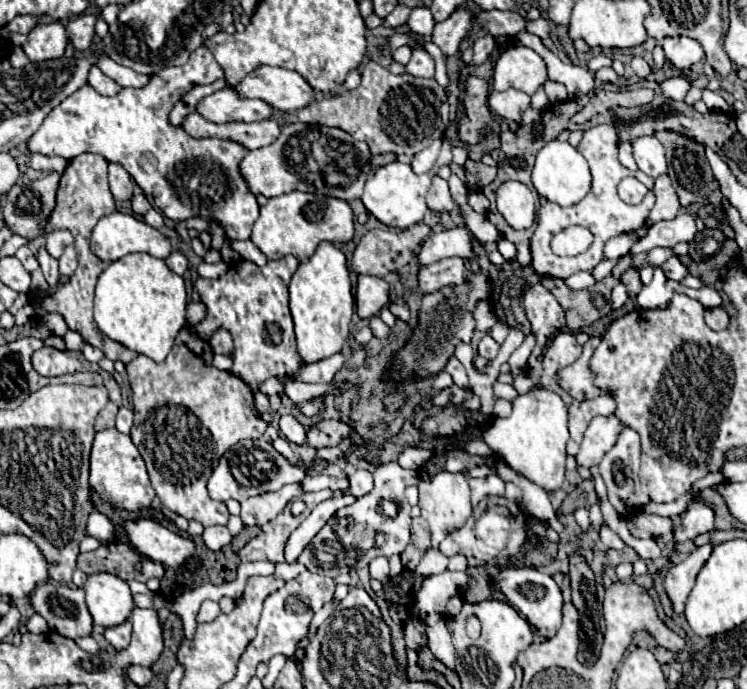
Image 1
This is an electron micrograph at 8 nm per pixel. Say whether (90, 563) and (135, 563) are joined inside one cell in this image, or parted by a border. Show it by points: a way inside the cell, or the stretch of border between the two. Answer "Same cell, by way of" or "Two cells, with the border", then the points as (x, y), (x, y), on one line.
Same cell, by way of (112, 563)

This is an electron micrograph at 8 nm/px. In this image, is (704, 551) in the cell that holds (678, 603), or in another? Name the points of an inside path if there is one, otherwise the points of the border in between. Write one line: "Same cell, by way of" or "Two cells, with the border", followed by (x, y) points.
Same cell, by way of (682, 576)

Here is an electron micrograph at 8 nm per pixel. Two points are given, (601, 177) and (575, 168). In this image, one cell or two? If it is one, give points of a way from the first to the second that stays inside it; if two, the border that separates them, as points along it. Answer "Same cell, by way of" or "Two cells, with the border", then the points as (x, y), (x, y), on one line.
Two cells, with the border (538, 198), (549, 200), (563, 207), (570, 207), (586, 197), (591, 188), (592, 175), (586, 159), (576, 148)

